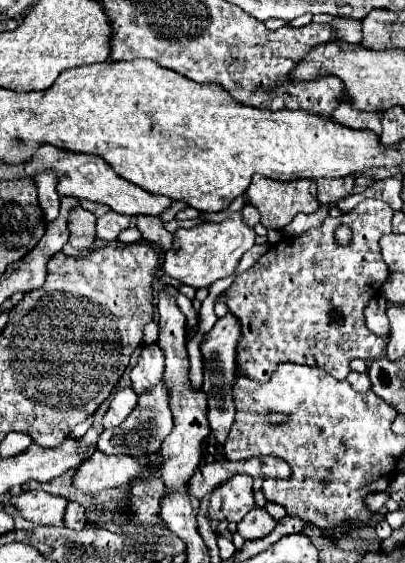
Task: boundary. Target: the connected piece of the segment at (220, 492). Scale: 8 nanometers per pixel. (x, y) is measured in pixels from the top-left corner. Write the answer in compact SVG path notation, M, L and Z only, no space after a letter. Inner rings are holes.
M240 475L212 491L208 503L208 519L212 527L216 527L220 521L238 523L254 507L252 481L254 479L248 475Z

